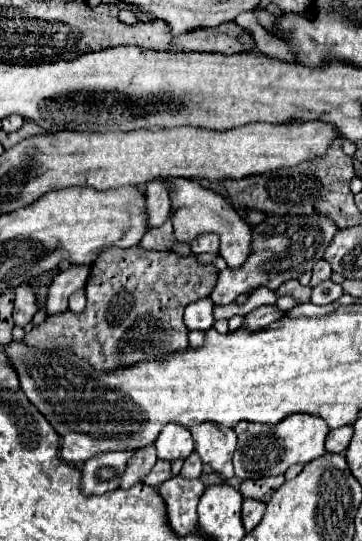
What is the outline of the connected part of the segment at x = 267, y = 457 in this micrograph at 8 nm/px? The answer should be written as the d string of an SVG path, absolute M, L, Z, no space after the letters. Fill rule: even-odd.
M295 414L287 416L279 424L251 424L239 422L235 428L237 434L237 450L233 456L235 476L241 480L247 478L263 478L263 476L279 476L293 464L309 464L311 460L325 454L325 438L327 424L319 416L311 414Z

